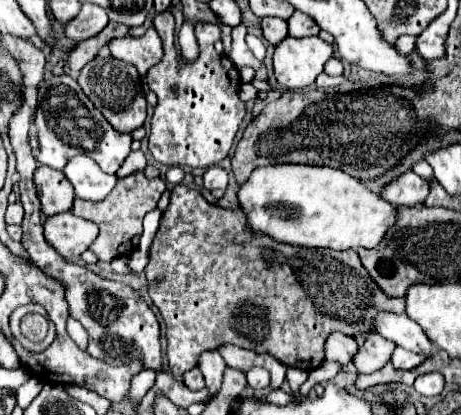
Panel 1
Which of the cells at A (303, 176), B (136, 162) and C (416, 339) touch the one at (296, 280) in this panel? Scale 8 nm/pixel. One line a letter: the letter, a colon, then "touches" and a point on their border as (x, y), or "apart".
A: touches (288, 243)
B: apart
C: touches (384, 310)

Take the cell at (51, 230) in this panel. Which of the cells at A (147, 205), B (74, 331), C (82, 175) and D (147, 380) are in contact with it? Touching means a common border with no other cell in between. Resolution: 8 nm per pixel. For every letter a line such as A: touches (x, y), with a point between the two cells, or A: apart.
A: touches (90, 221)
B: apart
C: apart
D: apart

